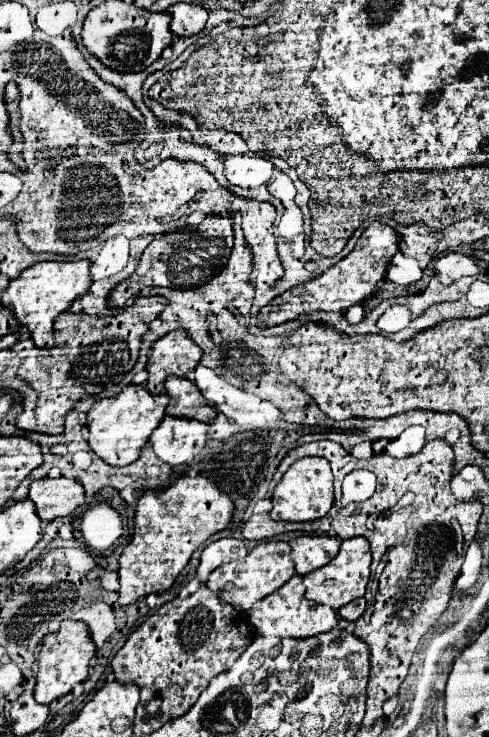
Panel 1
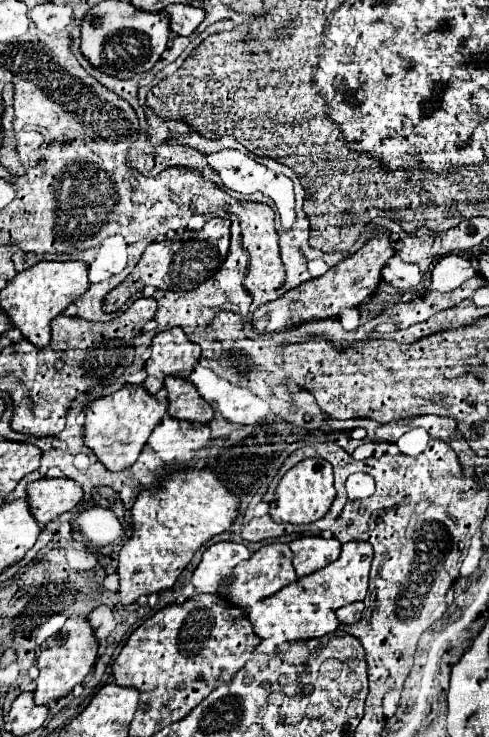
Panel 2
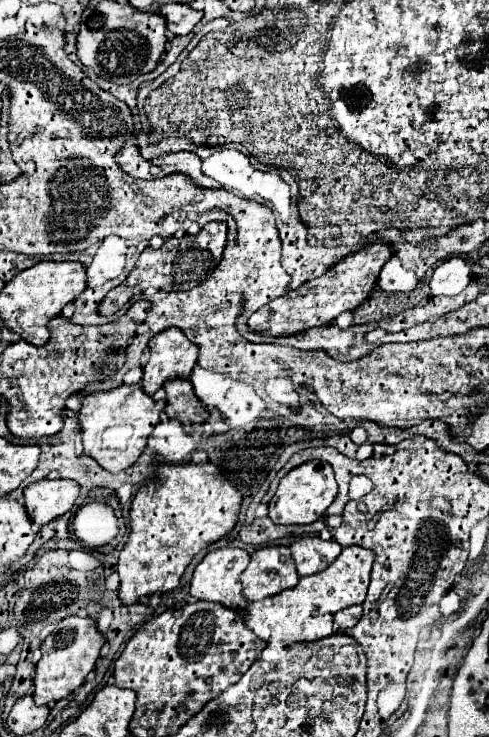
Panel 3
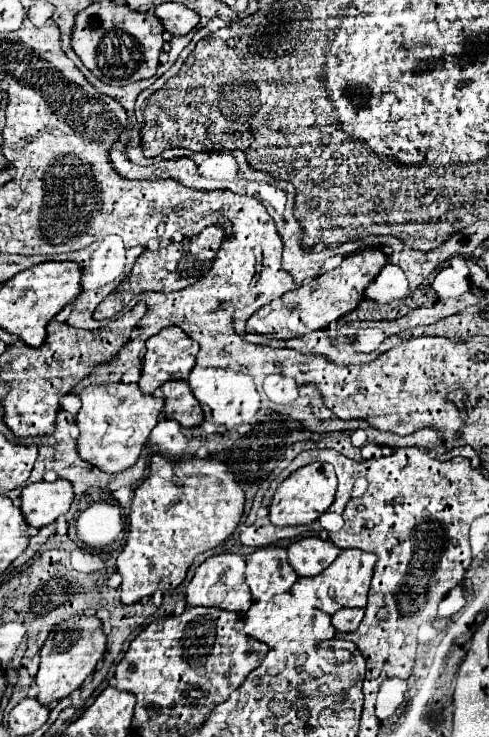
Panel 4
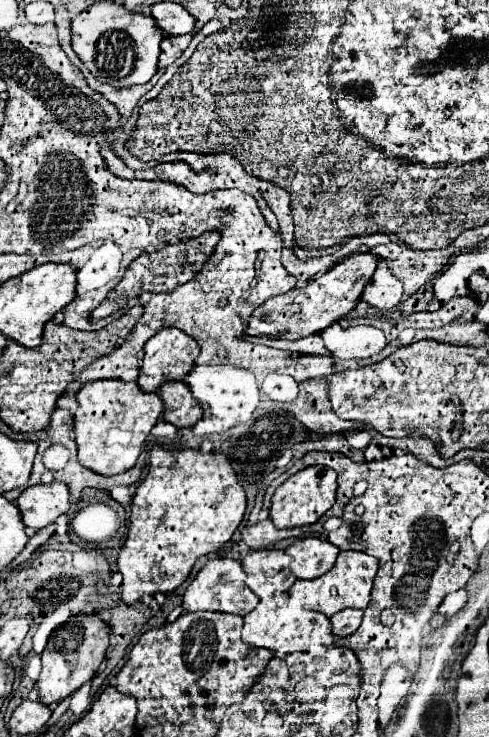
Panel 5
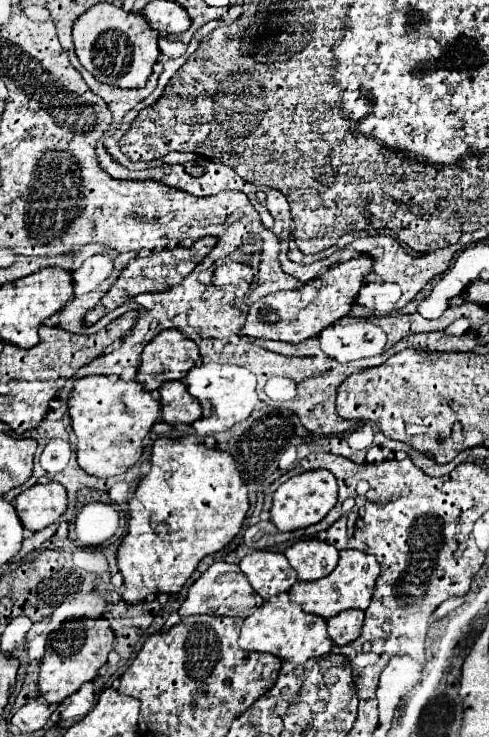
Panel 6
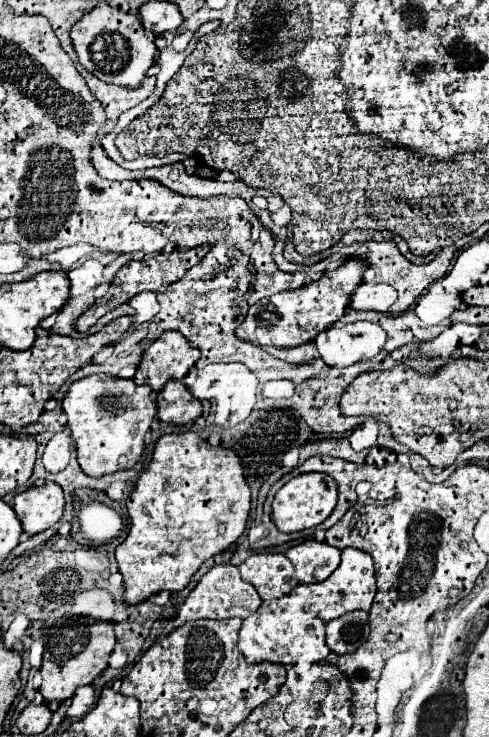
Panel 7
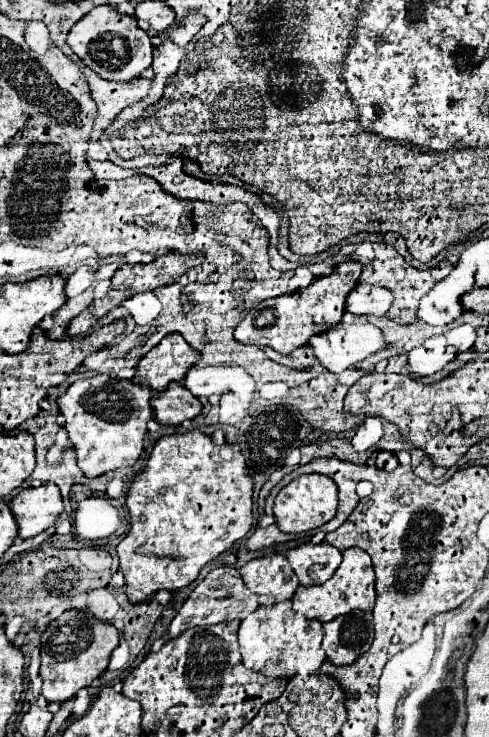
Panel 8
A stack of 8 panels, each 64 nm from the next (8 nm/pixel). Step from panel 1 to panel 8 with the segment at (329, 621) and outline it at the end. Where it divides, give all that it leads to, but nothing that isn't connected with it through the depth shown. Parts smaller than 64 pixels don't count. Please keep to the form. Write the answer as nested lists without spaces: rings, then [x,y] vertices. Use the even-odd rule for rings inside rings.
[[[292,598],[278,602],[270,608],[260,606],[242,620],[238,630],[242,662],[246,668],[262,672],[272,678],[276,676],[292,678],[294,674],[302,672],[316,672],[326,660],[326,652],[322,648],[322,634],[324,634],[322,624],[300,614]]]

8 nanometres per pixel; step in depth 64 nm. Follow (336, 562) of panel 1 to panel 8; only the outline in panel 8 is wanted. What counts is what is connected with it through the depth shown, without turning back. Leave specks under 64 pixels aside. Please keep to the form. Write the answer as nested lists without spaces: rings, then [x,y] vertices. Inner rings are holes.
[[[348,548],[342,552],[342,564],[334,572],[330,580],[318,586],[300,586],[292,598],[296,602],[296,608],[304,612],[304,616],[312,616],[314,620],[320,622],[330,622],[336,616],[348,614],[352,610],[372,610],[374,600],[376,600],[376,590],[374,590],[374,570],[372,570],[372,560],[370,556],[360,550],[360,548]]]

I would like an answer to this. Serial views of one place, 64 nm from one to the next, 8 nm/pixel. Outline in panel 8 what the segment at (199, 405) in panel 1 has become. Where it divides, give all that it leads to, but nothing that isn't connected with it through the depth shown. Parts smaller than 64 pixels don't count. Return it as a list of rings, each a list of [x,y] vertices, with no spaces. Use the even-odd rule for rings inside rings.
[[[180,382],[168,384],[164,392],[156,392],[152,396],[154,418],[168,426],[178,426],[184,420],[194,420],[202,412],[202,404],[196,396],[190,394]]]

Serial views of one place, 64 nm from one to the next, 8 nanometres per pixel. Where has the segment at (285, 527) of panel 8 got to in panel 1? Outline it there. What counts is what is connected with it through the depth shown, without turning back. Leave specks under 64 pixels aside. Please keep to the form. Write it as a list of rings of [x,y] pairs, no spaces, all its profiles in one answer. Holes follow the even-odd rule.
[[[300,458],[296,460],[286,474],[282,476],[280,484],[274,490],[272,496],[272,512],[270,516],[274,520],[288,520],[288,522],[308,522],[308,520],[316,520],[328,514],[328,510],[332,508],[334,502],[334,490],[332,490],[332,472],[330,472],[330,464],[324,458]]]

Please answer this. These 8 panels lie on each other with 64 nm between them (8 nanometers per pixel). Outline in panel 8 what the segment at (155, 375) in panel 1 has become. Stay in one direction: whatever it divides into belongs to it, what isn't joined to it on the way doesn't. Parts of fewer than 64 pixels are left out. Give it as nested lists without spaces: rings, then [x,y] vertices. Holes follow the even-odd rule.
[[[176,332],[162,338],[146,356],[142,356],[132,378],[134,384],[148,386],[152,390],[166,390],[170,382],[180,382],[188,368],[200,360],[200,352],[194,350]]]

